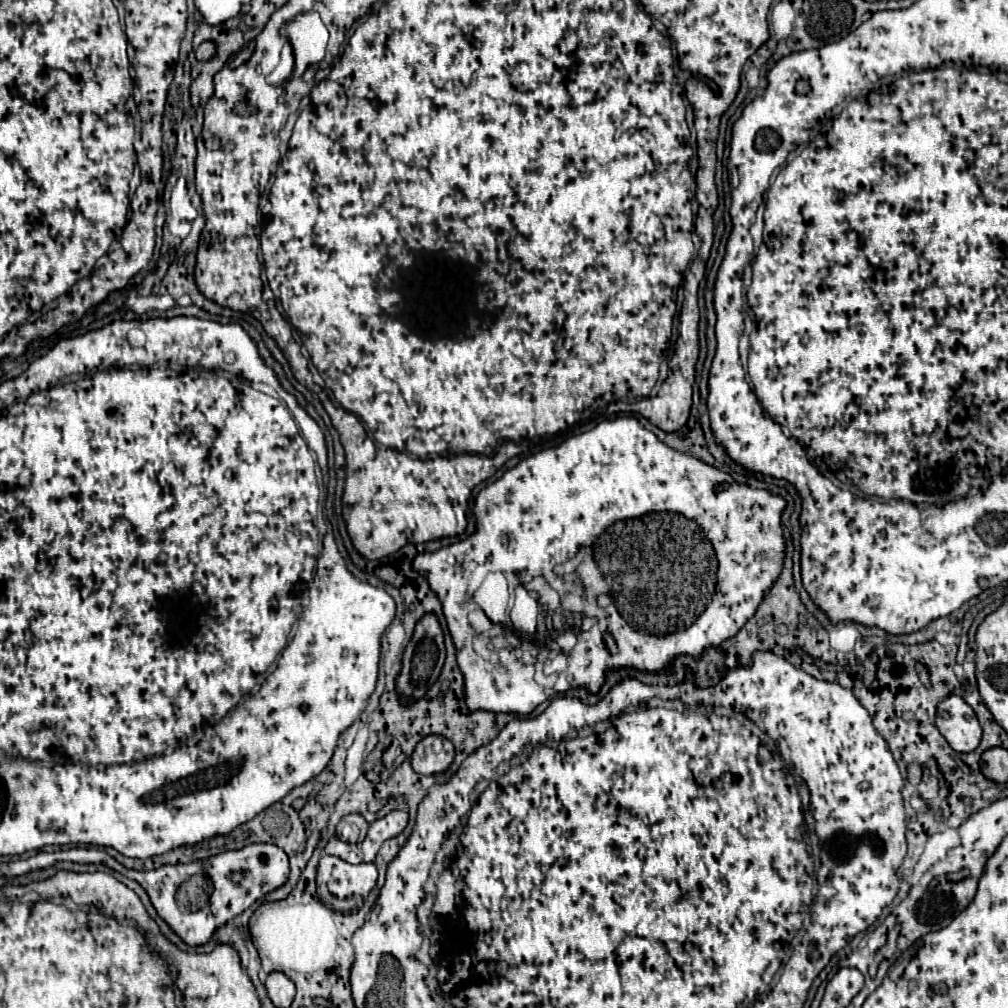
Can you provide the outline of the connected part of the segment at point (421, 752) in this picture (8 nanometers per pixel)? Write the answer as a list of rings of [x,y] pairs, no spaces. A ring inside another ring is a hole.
[[[426,736],[412,754],[412,768],[418,774],[434,776],[450,768],[454,760],[454,744],[444,736]]]

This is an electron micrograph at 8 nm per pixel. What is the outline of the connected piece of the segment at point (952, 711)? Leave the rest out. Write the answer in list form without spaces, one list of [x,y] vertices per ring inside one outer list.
[[[948,696],[938,704],[936,726],[956,752],[974,752],[980,744],[982,726],[960,696]]]

